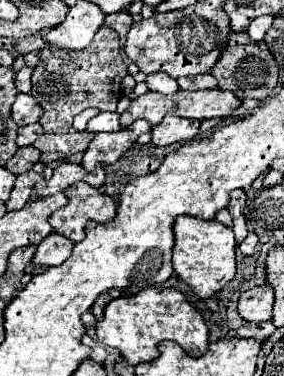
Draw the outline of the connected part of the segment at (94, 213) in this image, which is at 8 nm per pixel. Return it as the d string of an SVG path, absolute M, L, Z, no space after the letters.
M77 181L75 185L71 185L65 195L69 199L67 205L59 207L49 217L49 223L57 233L69 237L75 243L83 239L87 219L107 223L117 213L115 201L103 189L95 189L85 181Z

